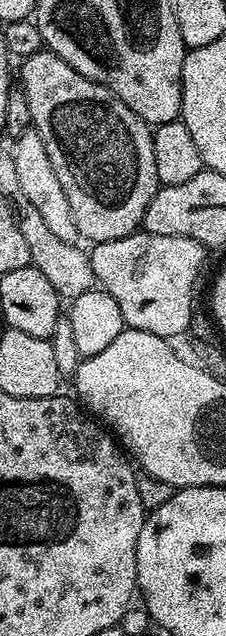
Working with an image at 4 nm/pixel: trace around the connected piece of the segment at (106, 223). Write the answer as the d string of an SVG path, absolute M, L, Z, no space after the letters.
M41 51L23 58L19 65L18 85L24 90L26 103L30 103L32 128L46 145L79 236L88 243L99 243L129 237L137 232L143 224L146 207L150 207L150 199L154 199L157 189L161 188L158 171L154 171L152 129L105 85L86 79L58 55Z

